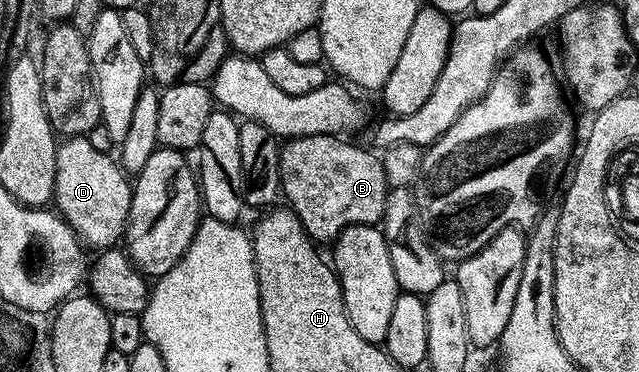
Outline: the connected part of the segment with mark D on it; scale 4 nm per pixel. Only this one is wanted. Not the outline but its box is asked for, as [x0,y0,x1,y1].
[54,136,132,249]

